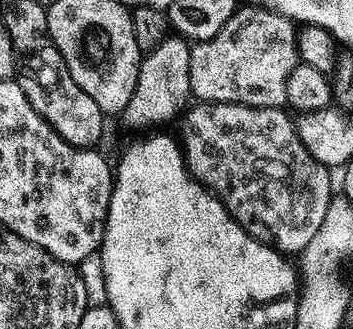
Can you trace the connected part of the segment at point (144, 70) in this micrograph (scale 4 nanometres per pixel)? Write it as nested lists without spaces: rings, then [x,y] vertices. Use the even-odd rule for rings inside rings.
[[[179,35],[165,37],[154,51],[143,54],[138,71],[138,83],[122,117],[132,125],[158,125],[168,121],[180,108],[183,110],[192,97],[190,87],[190,51],[192,45]]]

